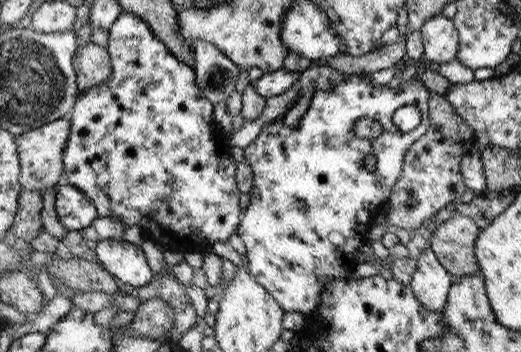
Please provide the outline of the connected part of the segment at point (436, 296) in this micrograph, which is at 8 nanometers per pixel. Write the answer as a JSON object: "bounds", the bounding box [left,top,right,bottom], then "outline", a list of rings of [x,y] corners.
{"bounds":[410,247,455,312],"outline":[[[431,247],[416,259],[416,269],[410,286],[419,303],[432,312],[441,312],[448,304],[448,293],[455,282],[452,274],[440,263]]]}

